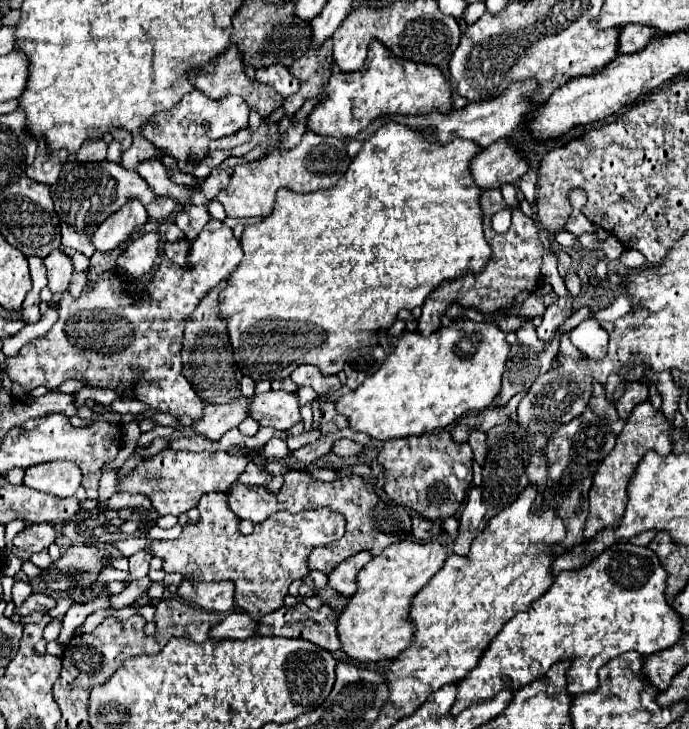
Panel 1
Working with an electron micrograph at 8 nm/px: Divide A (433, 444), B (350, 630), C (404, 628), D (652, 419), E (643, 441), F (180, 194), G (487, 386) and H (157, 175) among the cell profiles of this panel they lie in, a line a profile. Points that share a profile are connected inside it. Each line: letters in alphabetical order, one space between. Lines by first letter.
A
B C
D E
F H
G

